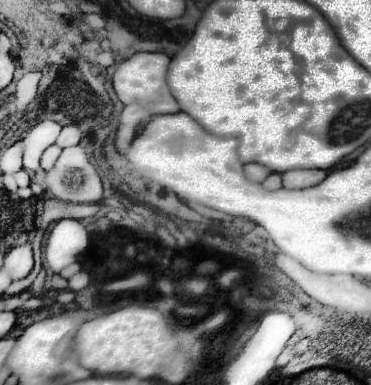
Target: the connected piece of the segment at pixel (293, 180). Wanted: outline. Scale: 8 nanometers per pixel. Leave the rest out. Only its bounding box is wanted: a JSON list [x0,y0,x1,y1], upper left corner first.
[283,168,327,188]

